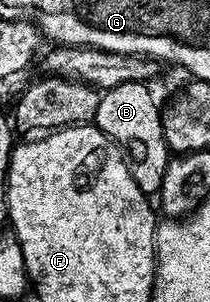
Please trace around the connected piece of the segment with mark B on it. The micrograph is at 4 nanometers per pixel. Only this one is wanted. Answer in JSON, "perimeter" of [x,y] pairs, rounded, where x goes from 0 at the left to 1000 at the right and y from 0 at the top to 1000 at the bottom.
{"perimeter":[[[610,272],[495,301],[471,331],[452,414],[576,487],[643,609],[662,609],[695,649],[729,649],[767,626],[776,570],[795,570],[814,500],[776,437],[771,368],[757,351],[748,364],[748,338],[710,295],[695,275]]]}

